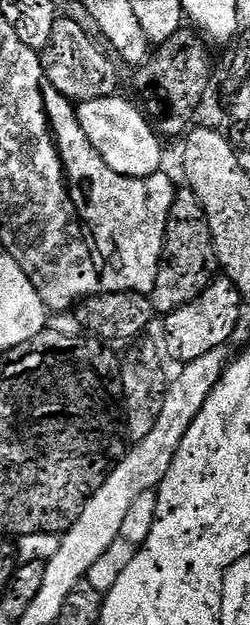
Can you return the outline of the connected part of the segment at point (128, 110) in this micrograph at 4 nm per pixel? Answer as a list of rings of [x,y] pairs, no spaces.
[[[116,94],[82,101],[76,107],[78,124],[111,170],[125,177],[149,177],[164,167],[162,139],[143,110],[121,97]]]

